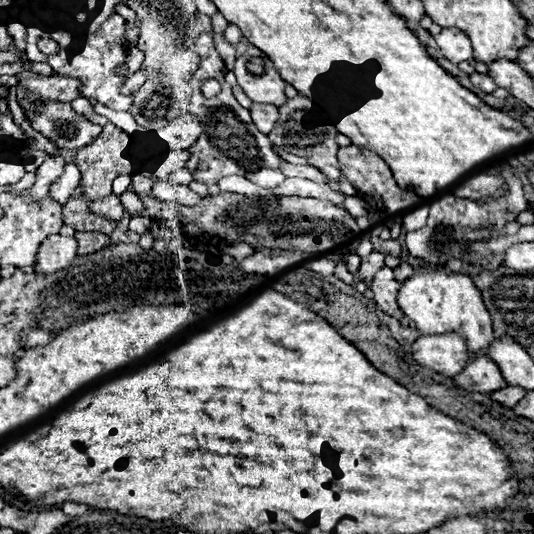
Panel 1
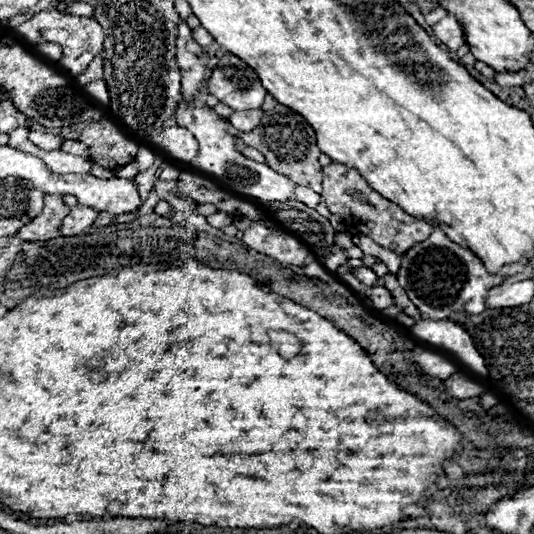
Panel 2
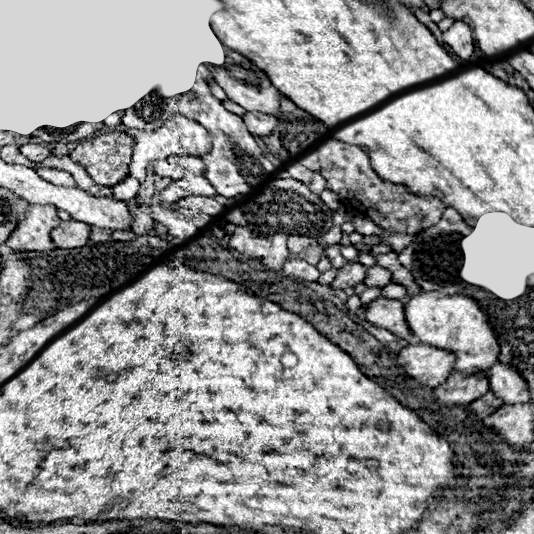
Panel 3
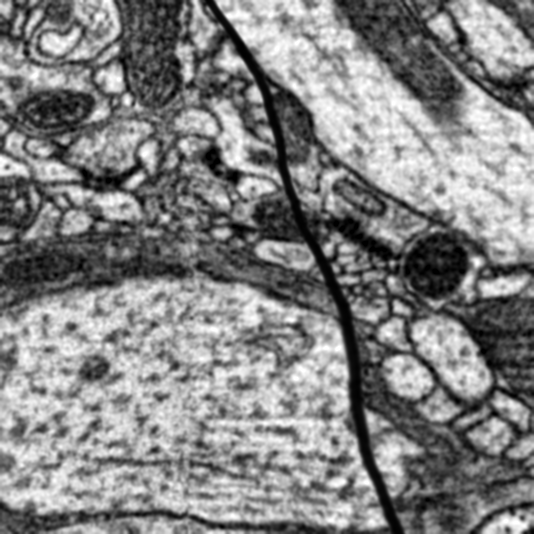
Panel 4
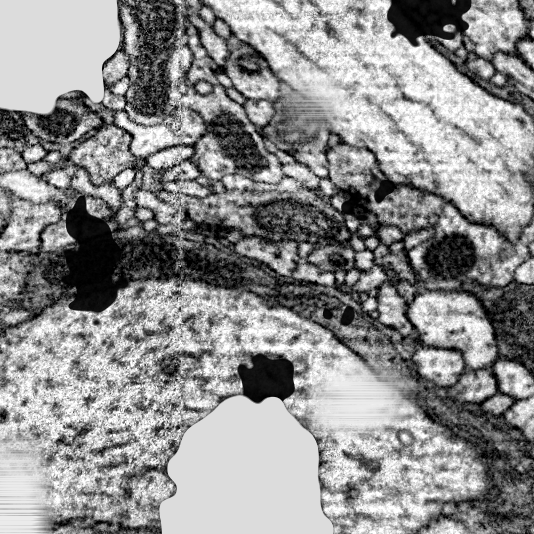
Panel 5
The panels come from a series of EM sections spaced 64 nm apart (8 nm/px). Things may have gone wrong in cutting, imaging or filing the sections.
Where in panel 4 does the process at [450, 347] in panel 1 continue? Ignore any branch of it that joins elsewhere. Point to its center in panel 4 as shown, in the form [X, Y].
[406, 376]

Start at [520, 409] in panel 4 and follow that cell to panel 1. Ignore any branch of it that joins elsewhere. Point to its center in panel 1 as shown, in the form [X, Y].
[519, 369]

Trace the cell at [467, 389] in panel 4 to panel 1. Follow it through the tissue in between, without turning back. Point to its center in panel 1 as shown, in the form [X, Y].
[435, 302]

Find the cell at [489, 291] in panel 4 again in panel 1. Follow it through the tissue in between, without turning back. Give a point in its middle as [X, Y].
[525, 257]

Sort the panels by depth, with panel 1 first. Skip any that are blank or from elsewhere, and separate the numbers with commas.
1, 5, 3, 2, 4

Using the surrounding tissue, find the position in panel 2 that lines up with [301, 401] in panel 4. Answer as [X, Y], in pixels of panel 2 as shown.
[295, 399]

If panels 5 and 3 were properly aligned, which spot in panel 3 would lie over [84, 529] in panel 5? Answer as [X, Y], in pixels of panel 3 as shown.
[76, 527]

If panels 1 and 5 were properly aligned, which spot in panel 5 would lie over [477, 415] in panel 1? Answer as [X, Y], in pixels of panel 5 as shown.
[473, 420]

